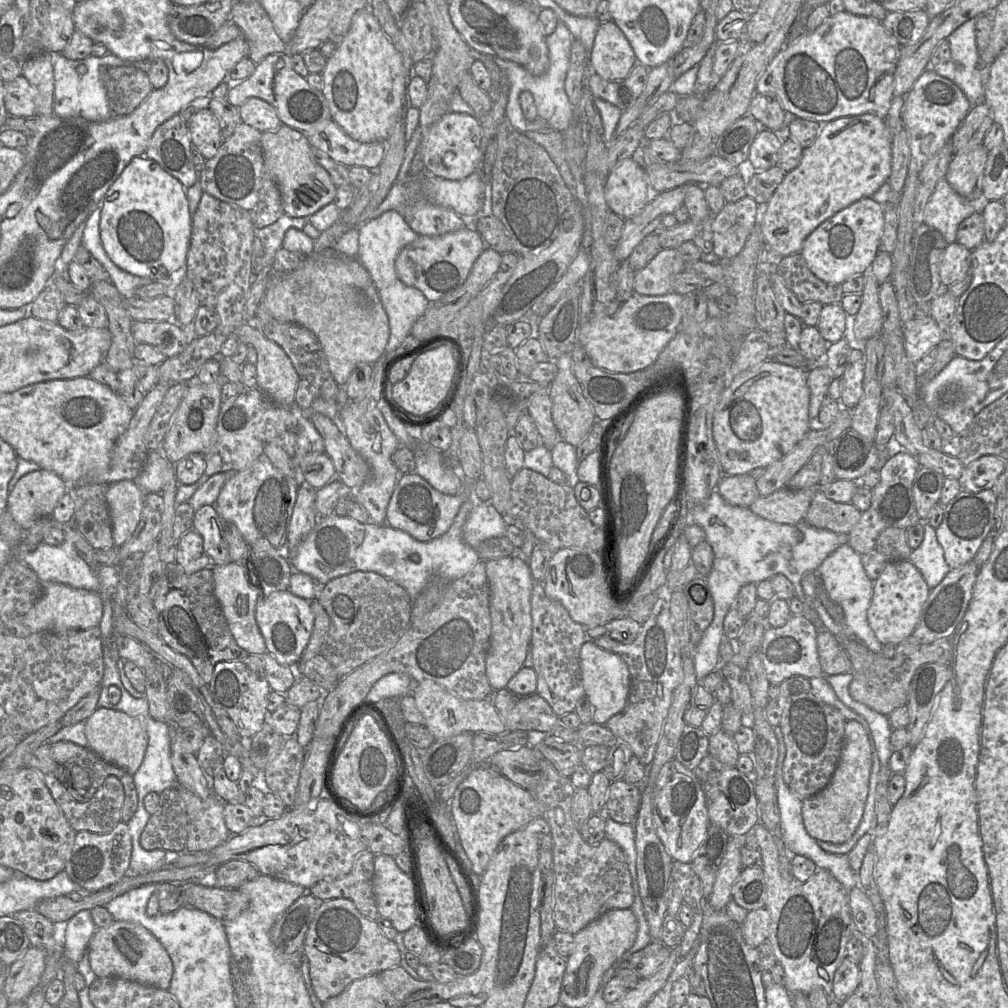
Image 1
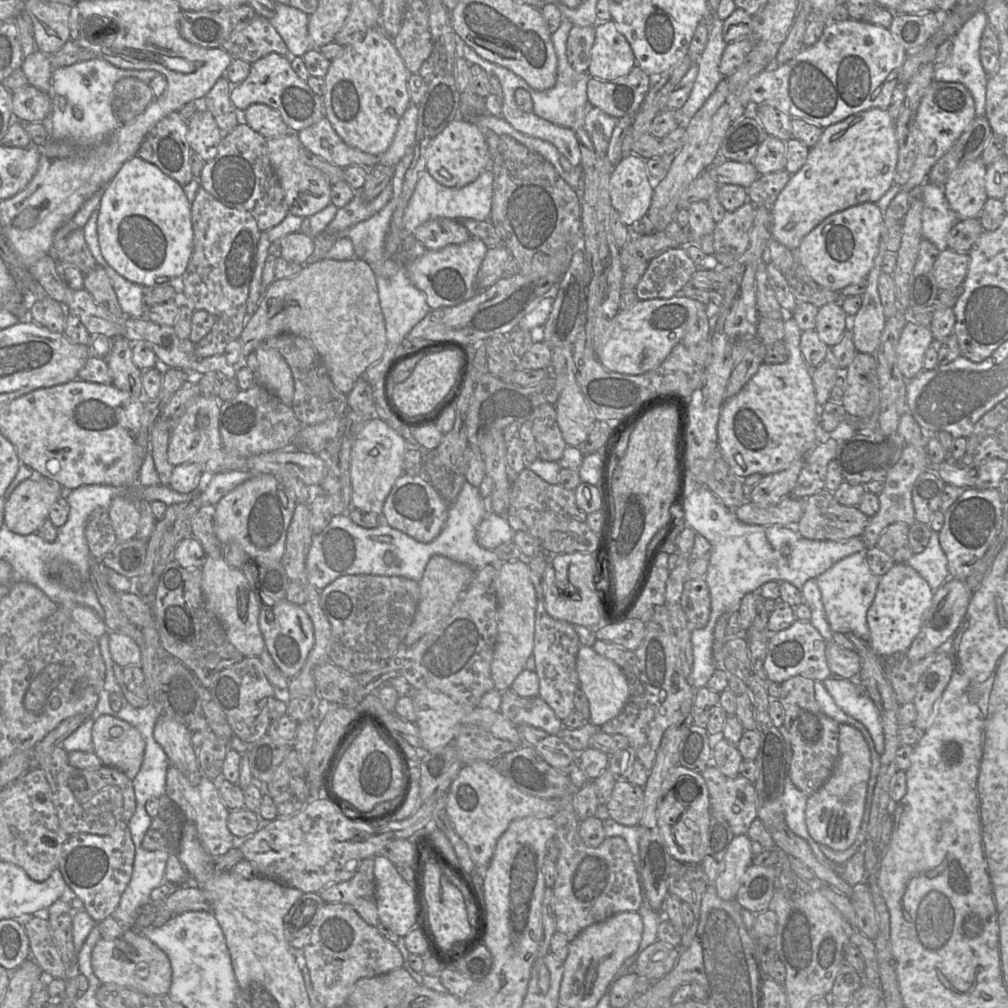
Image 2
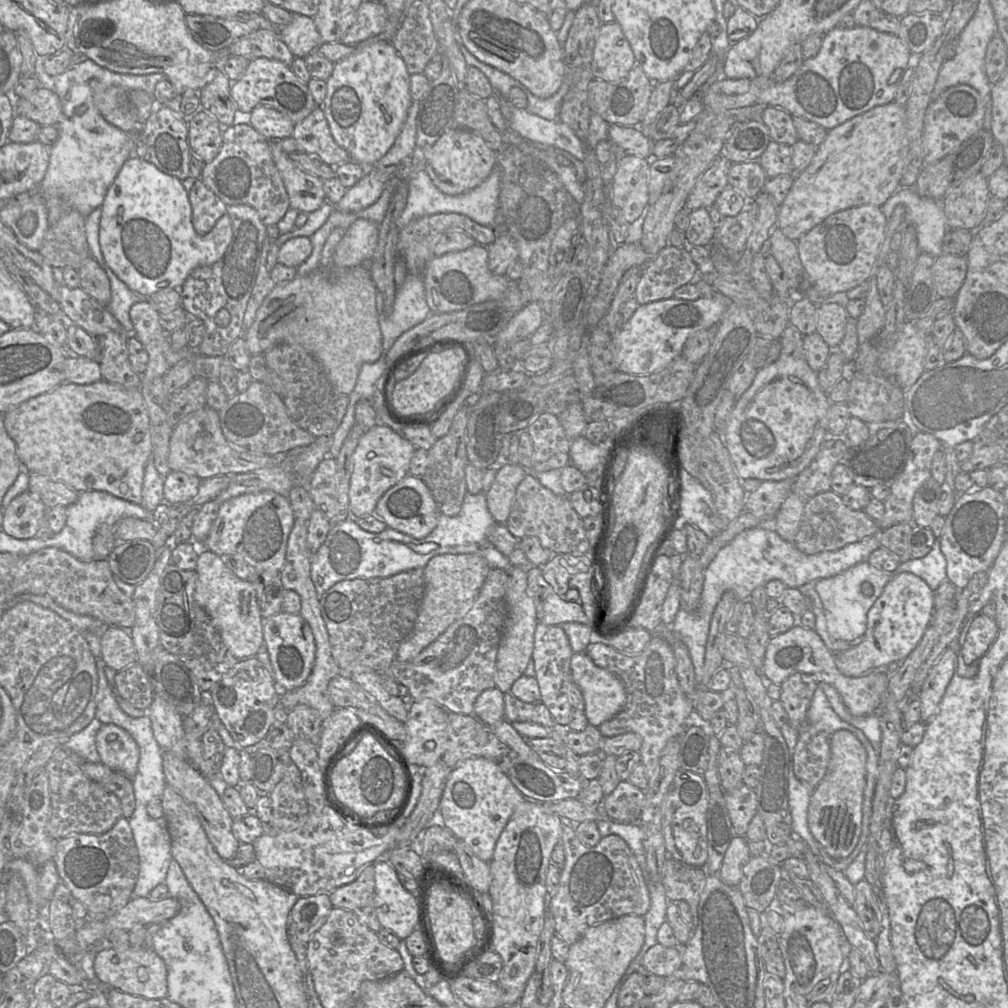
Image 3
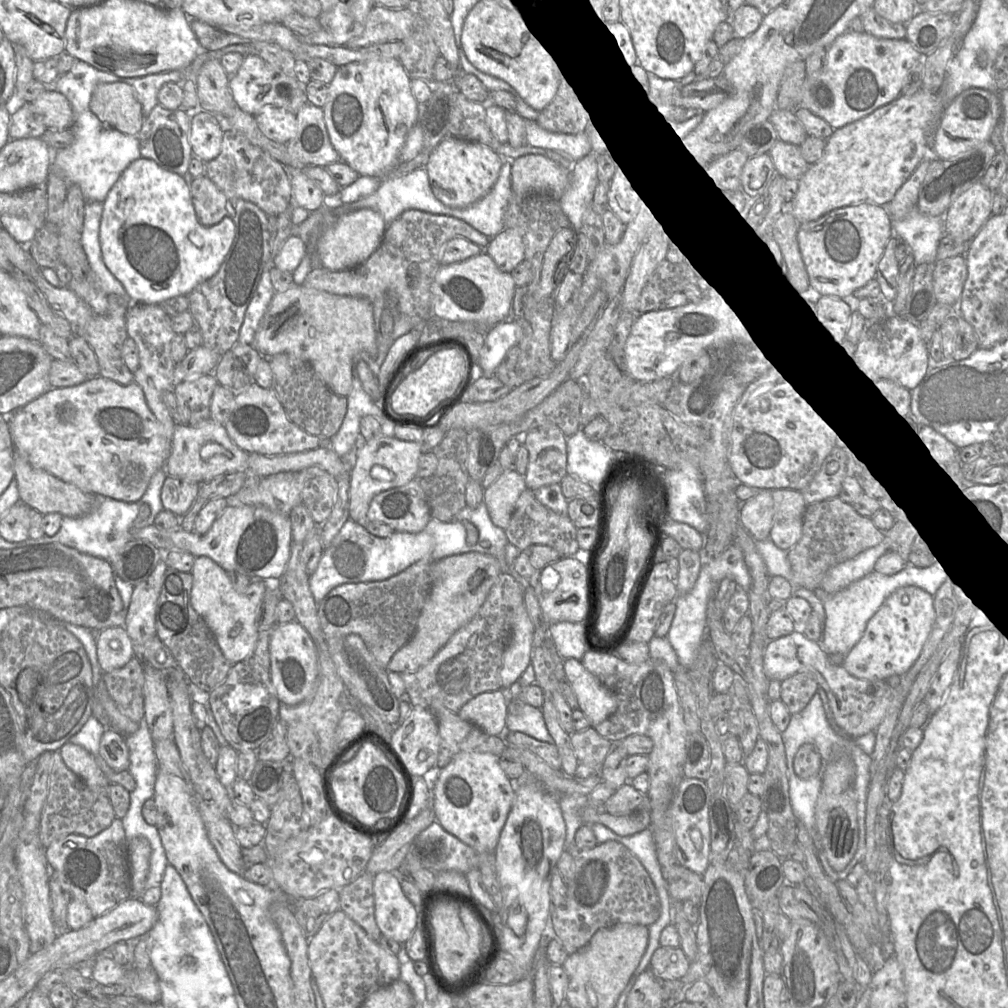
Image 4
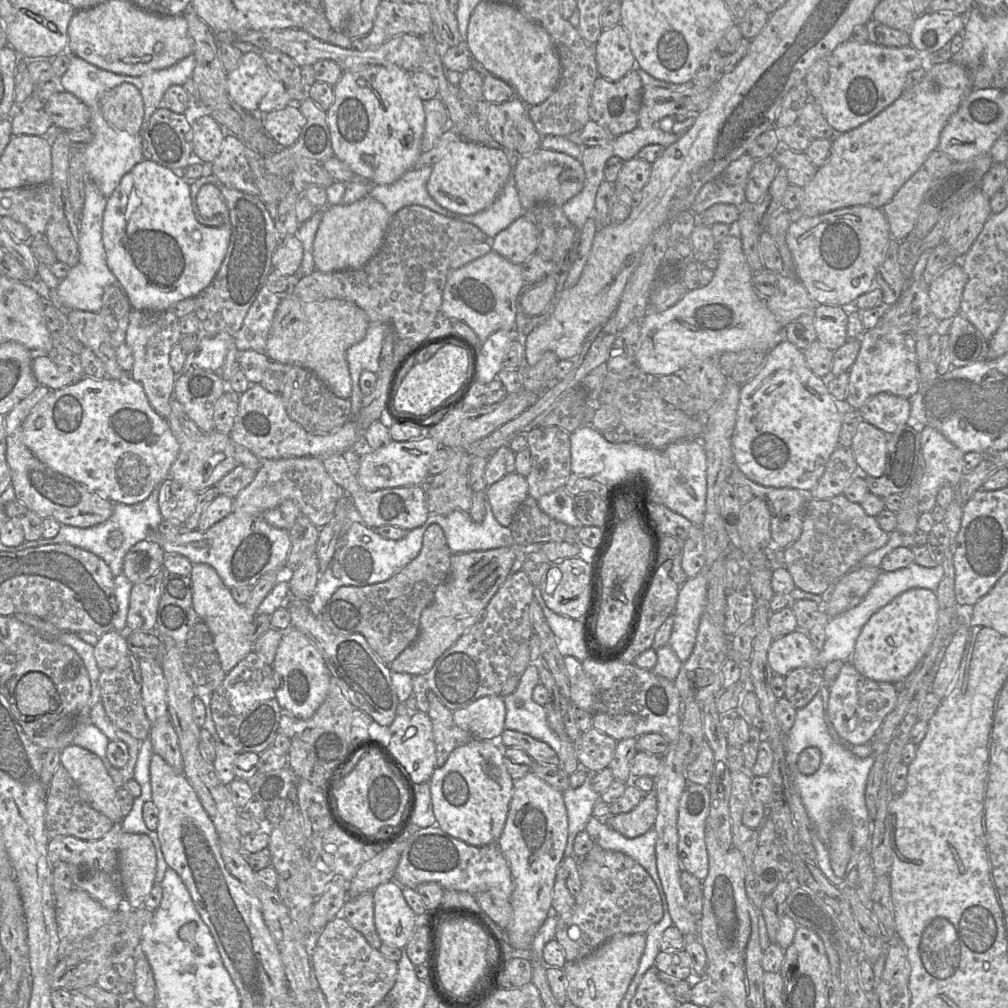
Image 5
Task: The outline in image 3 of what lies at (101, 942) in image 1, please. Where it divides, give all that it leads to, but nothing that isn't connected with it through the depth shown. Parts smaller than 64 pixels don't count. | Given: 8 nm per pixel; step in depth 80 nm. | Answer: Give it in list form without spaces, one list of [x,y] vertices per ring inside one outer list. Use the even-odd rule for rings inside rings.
[[[99,948],[94,958],[94,971],[100,983],[124,993],[146,999],[167,997],[167,968],[163,959],[152,948],[118,950]]]

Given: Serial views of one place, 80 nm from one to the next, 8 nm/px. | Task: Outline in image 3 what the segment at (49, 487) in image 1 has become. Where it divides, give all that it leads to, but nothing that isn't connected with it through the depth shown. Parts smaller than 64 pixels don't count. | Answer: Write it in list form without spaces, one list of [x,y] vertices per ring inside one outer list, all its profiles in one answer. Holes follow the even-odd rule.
[[[27,490],[3,510],[1,530],[17,539],[34,538],[47,510],[44,503]]]

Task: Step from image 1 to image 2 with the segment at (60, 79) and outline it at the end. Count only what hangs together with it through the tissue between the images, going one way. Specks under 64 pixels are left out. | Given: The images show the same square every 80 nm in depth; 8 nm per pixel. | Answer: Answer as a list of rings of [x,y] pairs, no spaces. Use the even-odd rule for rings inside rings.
[[[101,58],[55,67],[51,76],[52,110],[49,116],[50,137],[56,141],[73,142],[82,149],[106,140],[122,124],[113,112],[114,86],[123,78],[137,78],[150,84],[158,76],[155,70],[126,70]]]

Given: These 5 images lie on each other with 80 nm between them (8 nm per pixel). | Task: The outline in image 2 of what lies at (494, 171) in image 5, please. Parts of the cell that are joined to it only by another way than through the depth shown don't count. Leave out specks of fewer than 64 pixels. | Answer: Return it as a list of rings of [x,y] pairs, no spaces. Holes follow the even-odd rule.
[[[462,118],[453,120],[426,150],[426,171],[441,185],[460,188],[475,181],[490,167],[491,156],[485,134],[476,124]]]

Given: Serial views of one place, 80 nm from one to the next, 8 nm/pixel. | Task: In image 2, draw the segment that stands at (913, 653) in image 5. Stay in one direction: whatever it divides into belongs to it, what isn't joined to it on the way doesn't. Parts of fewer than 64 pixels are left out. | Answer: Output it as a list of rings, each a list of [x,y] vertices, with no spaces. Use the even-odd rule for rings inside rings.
[[[896,563],[880,577],[875,598],[867,612],[868,643],[878,656],[906,652],[920,633],[934,592],[928,582],[907,563]],[[831,640],[826,642],[825,655],[832,676],[857,679],[861,658],[855,650],[845,649]]]

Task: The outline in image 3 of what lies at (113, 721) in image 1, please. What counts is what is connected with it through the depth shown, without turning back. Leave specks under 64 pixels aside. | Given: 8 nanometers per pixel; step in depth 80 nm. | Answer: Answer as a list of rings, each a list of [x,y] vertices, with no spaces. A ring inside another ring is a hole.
[[[102,724],[95,738],[102,764],[133,778],[138,769],[139,748],[133,737],[114,724]]]

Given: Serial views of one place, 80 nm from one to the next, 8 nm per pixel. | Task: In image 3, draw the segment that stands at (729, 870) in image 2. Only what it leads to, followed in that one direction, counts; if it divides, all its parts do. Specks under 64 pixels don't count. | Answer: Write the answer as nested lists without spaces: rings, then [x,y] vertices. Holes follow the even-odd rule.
[[[735,836],[731,841],[718,872],[720,879],[727,885],[738,887],[742,869],[750,859],[749,841],[745,836]]]

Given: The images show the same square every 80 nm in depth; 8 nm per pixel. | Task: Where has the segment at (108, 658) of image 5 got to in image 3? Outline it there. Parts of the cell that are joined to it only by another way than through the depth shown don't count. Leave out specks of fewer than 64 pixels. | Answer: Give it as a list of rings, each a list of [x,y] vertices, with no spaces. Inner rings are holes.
[[[107,626],[100,634],[100,644],[105,665],[116,671],[137,662],[137,652],[129,630]]]

